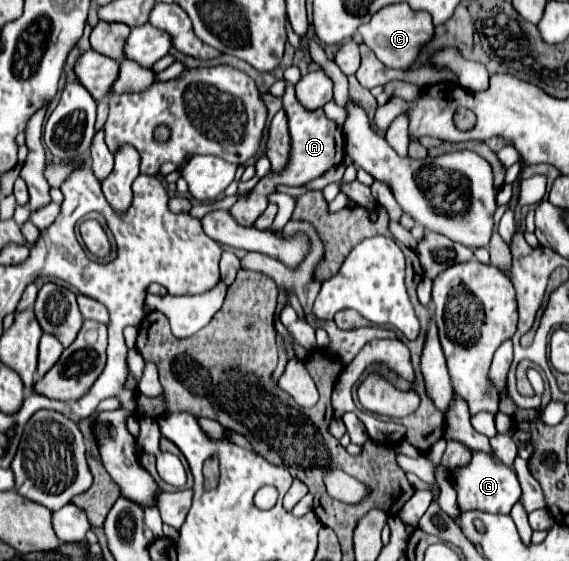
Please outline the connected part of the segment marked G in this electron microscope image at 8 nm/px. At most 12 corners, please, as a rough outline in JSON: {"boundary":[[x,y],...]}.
{"boundary":[[471,449],[449,471],[461,511],[507,515],[521,495],[513,467]]}

